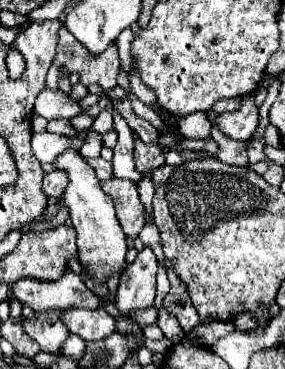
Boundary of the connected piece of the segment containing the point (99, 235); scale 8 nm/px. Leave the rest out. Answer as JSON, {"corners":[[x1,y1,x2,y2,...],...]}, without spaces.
{"corners":[[67,148,53,160,53,166,57,170,67,172,67,176,69,176,69,184,63,192,61,202,67,206,71,224,77,230,79,260,85,266,85,272,91,278,95,278,95,282,107,282,111,272,123,272,123,262,125,262,125,254,127,254,125,234,117,222,113,200,111,200,111,196,107,196,101,190,101,182,95,176,93,168,83,160,83,156,77,150]]}

